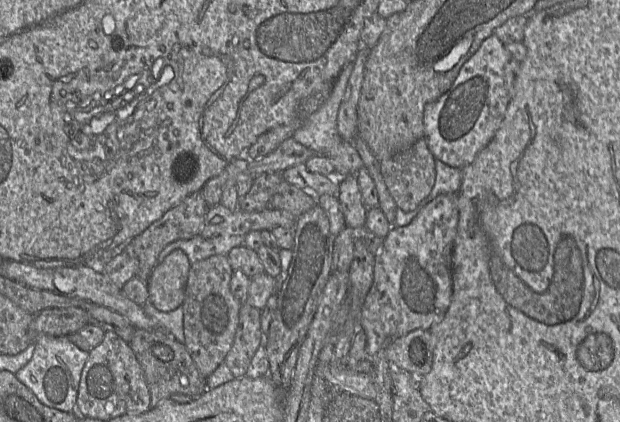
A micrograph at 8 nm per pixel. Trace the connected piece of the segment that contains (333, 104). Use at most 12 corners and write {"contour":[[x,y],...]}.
{"contour":[[353,62],[330,96],[292,138],[327,157],[335,176],[355,175],[364,163],[338,132],[338,111]]}

